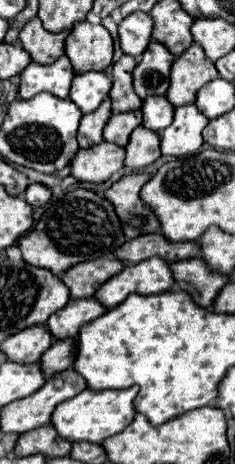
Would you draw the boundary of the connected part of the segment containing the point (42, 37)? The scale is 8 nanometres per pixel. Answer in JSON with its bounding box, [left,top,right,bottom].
[20,18,70,64]

